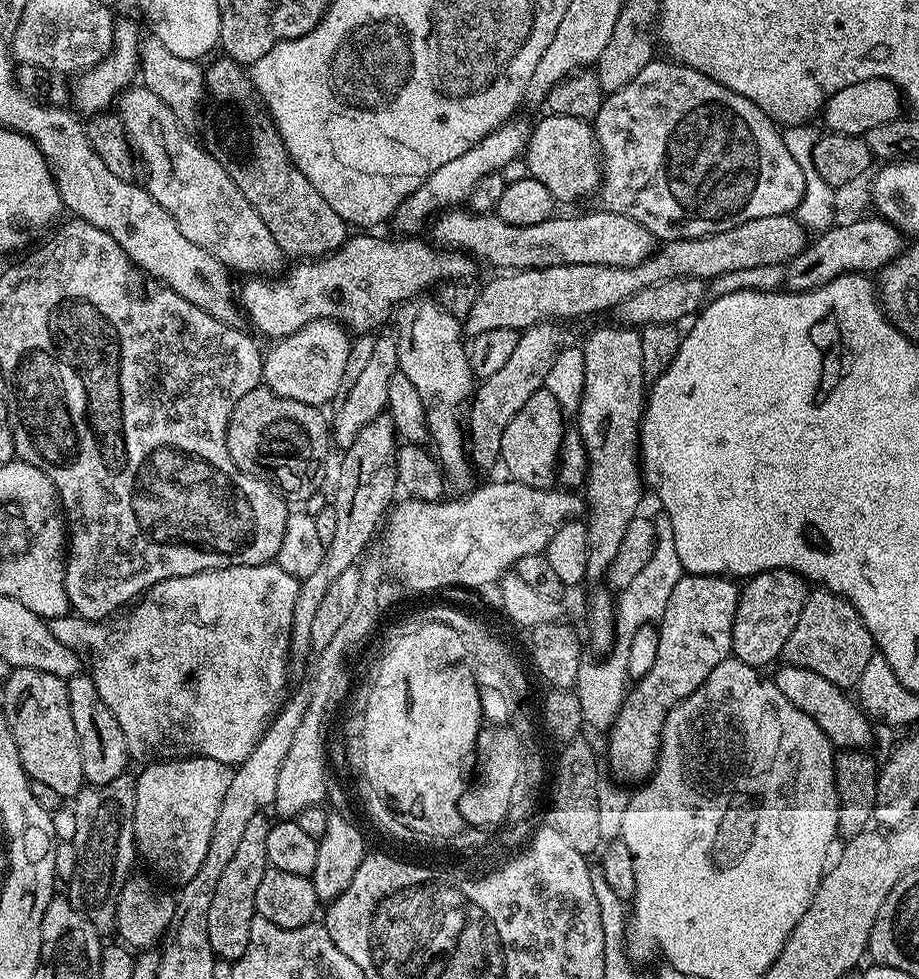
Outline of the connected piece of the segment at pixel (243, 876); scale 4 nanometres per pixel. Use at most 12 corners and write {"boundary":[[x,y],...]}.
{"boundary":[[250,819],[210,902],[210,946],[246,954],[256,895],[270,871],[270,820]]}

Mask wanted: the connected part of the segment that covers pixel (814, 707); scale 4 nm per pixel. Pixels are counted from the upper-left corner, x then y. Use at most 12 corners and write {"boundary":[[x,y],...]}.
{"boundary":[[802,666],[774,673],[782,698],[833,749],[864,750],[873,721],[834,682]]}

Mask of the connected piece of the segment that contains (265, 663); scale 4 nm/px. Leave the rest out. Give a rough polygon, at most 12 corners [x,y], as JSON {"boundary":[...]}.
{"boundary":[[300,581],[153,584],[92,659],[133,761],[250,757],[286,700]]}

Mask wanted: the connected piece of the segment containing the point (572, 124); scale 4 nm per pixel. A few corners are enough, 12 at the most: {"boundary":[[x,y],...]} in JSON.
{"boundary":[[544,114],[522,159],[561,205],[602,175],[582,118]]}

